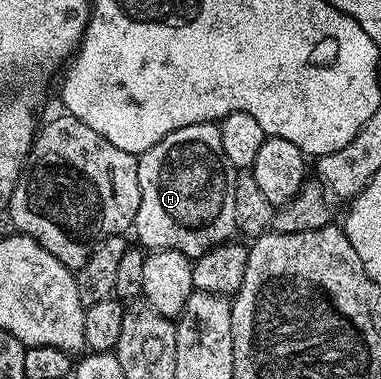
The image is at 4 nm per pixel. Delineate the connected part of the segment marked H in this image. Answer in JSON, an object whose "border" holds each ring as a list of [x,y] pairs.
{"border":[[[216,122],[190,124],[170,132],[154,148],[138,158],[140,203],[134,235],[141,247],[177,250],[193,260],[237,233],[234,216],[233,175],[222,152],[222,136]]]}

